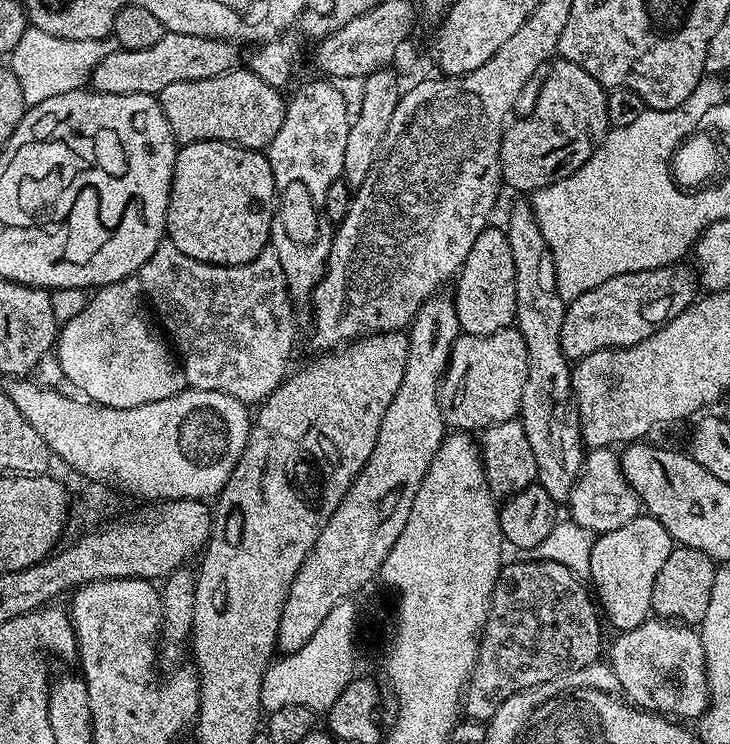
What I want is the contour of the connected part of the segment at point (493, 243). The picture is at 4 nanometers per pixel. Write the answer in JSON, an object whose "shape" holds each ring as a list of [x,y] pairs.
{"shape":[[[489,226],[482,234],[478,234],[478,242],[474,242],[466,262],[460,267],[455,284],[454,299],[461,333],[469,336],[489,336],[509,327],[515,321],[514,254],[510,254],[508,233],[503,227]]]}

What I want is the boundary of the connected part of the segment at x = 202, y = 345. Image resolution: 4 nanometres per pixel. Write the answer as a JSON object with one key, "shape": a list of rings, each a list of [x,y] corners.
{"shape":[[[165,238],[154,250],[154,254],[150,254],[150,258],[146,258],[146,262],[138,273],[138,279],[155,319],[158,324],[158,319],[160,319],[161,326],[168,331],[167,339],[179,359],[180,367],[184,369],[187,387],[198,390],[218,390],[222,394],[230,394],[234,398],[238,398],[246,405],[256,406],[265,400],[275,388],[284,383],[290,372],[288,359],[292,356],[292,343],[296,340],[296,316],[292,313],[294,301],[288,292],[288,283],[286,274],[282,270],[282,262],[278,262],[278,254],[271,246],[263,248],[254,259],[245,264],[203,264],[190,258],[190,254],[182,254],[182,250],[178,250],[178,246],[174,246],[172,240]]]}

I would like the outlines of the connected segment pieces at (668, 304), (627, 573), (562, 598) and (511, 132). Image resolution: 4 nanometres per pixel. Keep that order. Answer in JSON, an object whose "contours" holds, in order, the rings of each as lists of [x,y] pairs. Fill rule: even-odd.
{"contours":[[[[684,266],[618,274],[618,278],[606,278],[602,286],[594,286],[594,290],[586,290],[586,294],[571,301],[564,309],[560,335],[564,354],[569,361],[581,360],[603,348],[629,348],[650,338],[657,326],[678,318],[682,310],[698,299],[698,280],[693,269],[680,267]]],[[[635,516],[618,530],[601,532],[592,547],[590,579],[596,583],[594,596],[603,615],[620,632],[629,632],[649,619],[652,612],[652,595],[658,572],[670,558],[674,547],[671,534],[652,516]]],[[[525,558],[517,564],[505,563],[500,570],[500,577],[496,580],[496,585],[492,591],[492,606],[488,610],[488,620],[484,623],[482,629],[482,639],[479,641],[479,656],[476,667],[472,674],[472,679],[468,682],[466,695],[462,700],[462,708],[466,713],[467,719],[472,722],[487,722],[491,720],[492,715],[498,710],[498,706],[502,706],[502,702],[506,702],[506,698],[510,698],[514,694],[524,692],[528,688],[537,688],[539,684],[545,684],[551,680],[559,680],[567,677],[570,672],[577,672],[579,668],[585,668],[591,664],[597,663],[601,659],[600,656],[600,620],[602,624],[602,616],[598,611],[597,601],[594,599],[593,593],[584,589],[584,584],[579,575],[571,572],[566,566],[562,566],[553,560],[534,560]]],[[[557,59],[529,116],[509,123],[500,147],[500,175],[516,194],[531,194],[574,174],[607,138],[608,92],[582,66]]]]}

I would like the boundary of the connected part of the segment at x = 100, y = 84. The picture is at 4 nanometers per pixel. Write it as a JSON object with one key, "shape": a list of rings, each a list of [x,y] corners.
{"shape":[[[165,31],[154,46],[146,50],[121,48],[114,54],[106,54],[98,66],[94,66],[90,79],[91,91],[102,94],[146,94],[156,96],[173,82],[190,82],[202,78],[221,76],[241,67],[240,52],[231,40],[211,40],[194,34],[178,34]]]}

